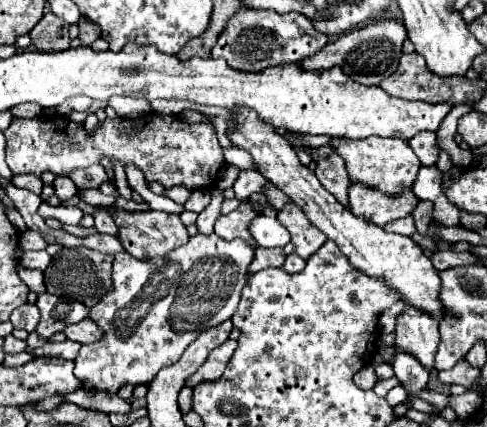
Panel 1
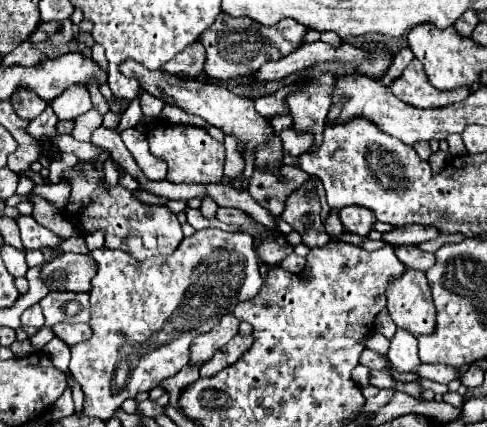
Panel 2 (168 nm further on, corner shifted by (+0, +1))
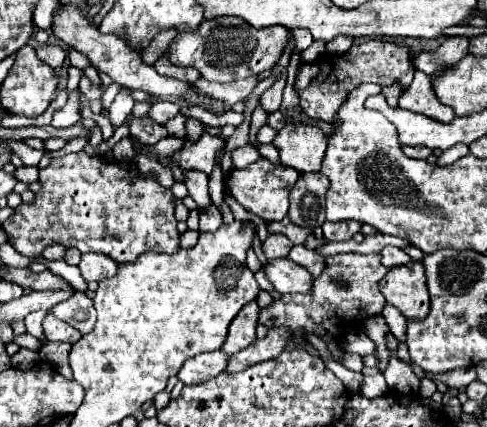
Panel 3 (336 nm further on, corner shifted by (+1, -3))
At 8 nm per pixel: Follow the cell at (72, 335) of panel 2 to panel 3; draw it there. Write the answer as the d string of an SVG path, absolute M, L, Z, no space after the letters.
M48 314L48 316L44 318L44 324L42 324L42 326L44 326L44 334L46 334L46 338L48 338L50 342L76 344L76 342L82 338L82 334L80 334L76 328L64 324L62 320L54 318L52 314Z

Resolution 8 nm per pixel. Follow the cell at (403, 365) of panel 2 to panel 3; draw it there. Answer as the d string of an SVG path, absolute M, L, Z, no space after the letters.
M386 304L384 306L384 310L382 310L382 316L384 316L384 320L386 320L386 324L390 326L390 330L392 330L392 334L400 340L400 342L406 342L406 318L394 308L394 306L390 306L390 304Z

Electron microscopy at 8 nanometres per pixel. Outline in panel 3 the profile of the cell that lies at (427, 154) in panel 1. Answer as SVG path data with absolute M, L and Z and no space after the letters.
M402 146L402 152L410 158L428 158L432 154L432 150L426 146Z

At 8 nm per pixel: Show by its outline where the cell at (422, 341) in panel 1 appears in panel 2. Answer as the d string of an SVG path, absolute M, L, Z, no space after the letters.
M405 270L387 284L385 296L389 314L399 328L409 330L413 336L435 330L435 306L425 272Z

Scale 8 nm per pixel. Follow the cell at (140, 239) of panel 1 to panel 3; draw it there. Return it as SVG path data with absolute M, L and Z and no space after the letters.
M84 152L66 154L40 170L42 190L32 204L20 204L2 228L10 236L10 244L24 256L40 256L46 246L58 242L66 248L78 248L80 252L102 252L116 262L134 262L148 252L174 254L180 250L180 234L174 218L174 196L162 188L152 176L140 176L138 168L130 160L106 160L104 156L88 156Z

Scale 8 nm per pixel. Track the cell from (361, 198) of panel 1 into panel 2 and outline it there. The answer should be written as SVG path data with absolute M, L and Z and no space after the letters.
M341 208L339 220L341 220L345 232L367 236L367 232L371 230L371 226L375 222L375 216L371 216L371 212L367 212L367 208Z

